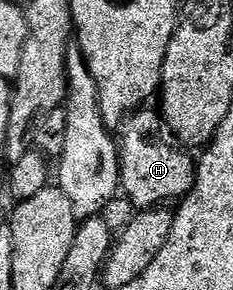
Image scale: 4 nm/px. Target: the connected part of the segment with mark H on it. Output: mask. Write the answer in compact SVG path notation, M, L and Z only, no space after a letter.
M142 107L132 113L119 130L119 156L121 159L121 183L123 193L138 210L144 211L166 204L168 197L184 198L193 190L197 178L194 158L189 158L176 144L168 145L157 137L166 132L167 126L158 110Z

